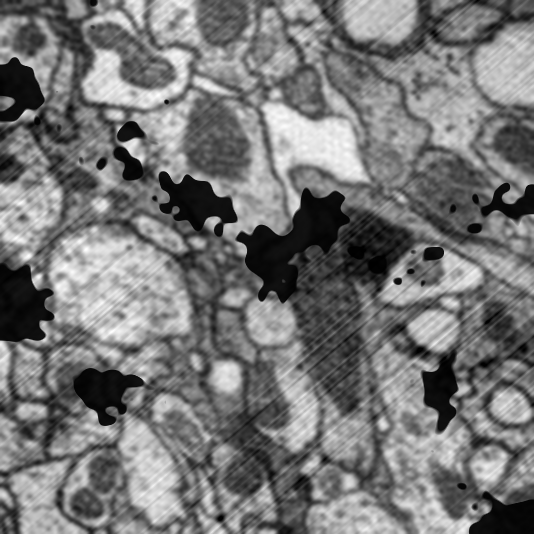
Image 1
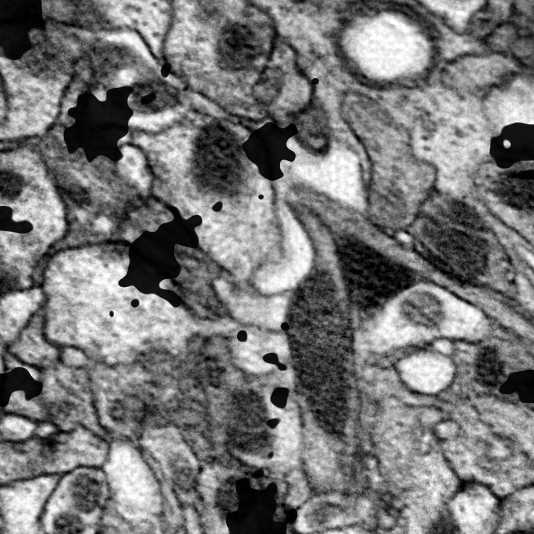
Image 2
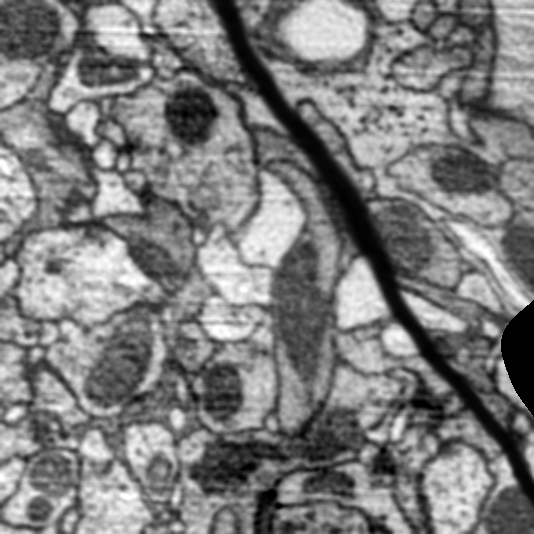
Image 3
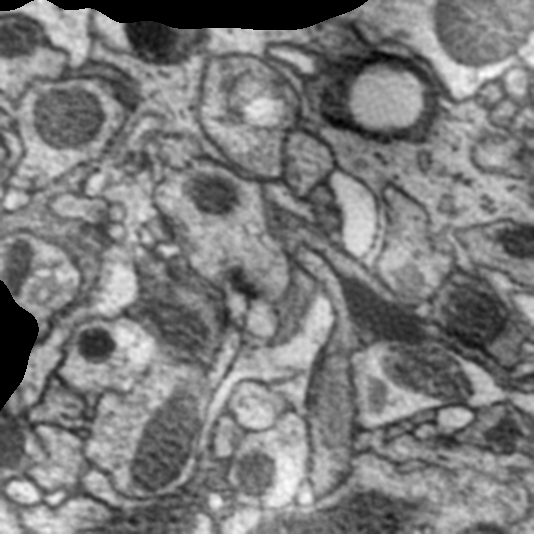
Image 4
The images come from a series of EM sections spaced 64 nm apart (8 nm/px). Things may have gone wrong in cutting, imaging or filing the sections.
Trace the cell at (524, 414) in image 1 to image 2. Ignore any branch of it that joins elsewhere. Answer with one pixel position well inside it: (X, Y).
(499, 449)

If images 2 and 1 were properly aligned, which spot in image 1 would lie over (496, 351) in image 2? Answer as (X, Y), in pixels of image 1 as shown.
(501, 306)

